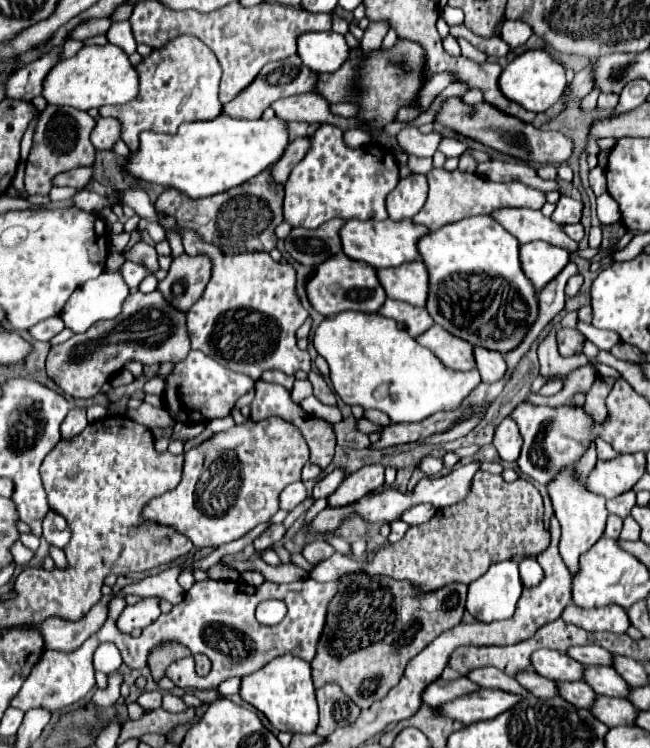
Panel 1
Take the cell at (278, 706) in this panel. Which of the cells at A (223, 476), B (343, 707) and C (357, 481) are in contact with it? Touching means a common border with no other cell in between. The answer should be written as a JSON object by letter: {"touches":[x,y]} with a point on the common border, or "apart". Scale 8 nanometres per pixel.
{"A":"apart","B":{"touches":[318,710]},"C":"apart"}

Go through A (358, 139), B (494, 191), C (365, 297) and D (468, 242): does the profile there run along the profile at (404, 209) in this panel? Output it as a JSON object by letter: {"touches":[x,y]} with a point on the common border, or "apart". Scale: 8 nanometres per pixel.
{"A":"apart","B":{"touches":[426,197]},"C":"apart","D":"apart"}

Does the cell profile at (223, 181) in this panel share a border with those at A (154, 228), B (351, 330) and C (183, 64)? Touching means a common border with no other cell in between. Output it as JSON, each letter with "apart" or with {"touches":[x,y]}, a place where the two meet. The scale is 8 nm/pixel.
{"A":"apart","B":"apart","C":{"touches":[170,133]}}

